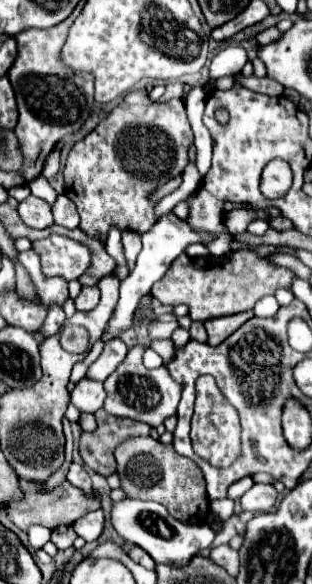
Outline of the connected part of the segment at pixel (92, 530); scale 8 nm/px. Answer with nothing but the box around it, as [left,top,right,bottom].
[72,509,104,541]

